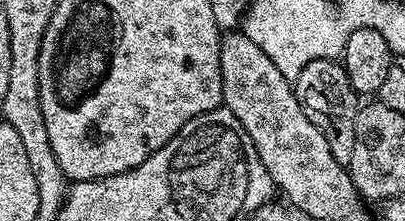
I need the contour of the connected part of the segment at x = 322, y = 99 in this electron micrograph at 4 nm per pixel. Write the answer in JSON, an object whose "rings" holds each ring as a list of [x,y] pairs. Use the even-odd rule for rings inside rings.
{"rings":[[[314,59],[302,67],[302,75],[294,82],[296,98],[304,108],[304,114],[326,135],[326,143],[330,143],[330,155],[338,159],[338,163],[348,166],[350,154],[354,151],[354,127],[356,126],[356,110],[358,95],[348,79],[343,64],[336,59]]]}

